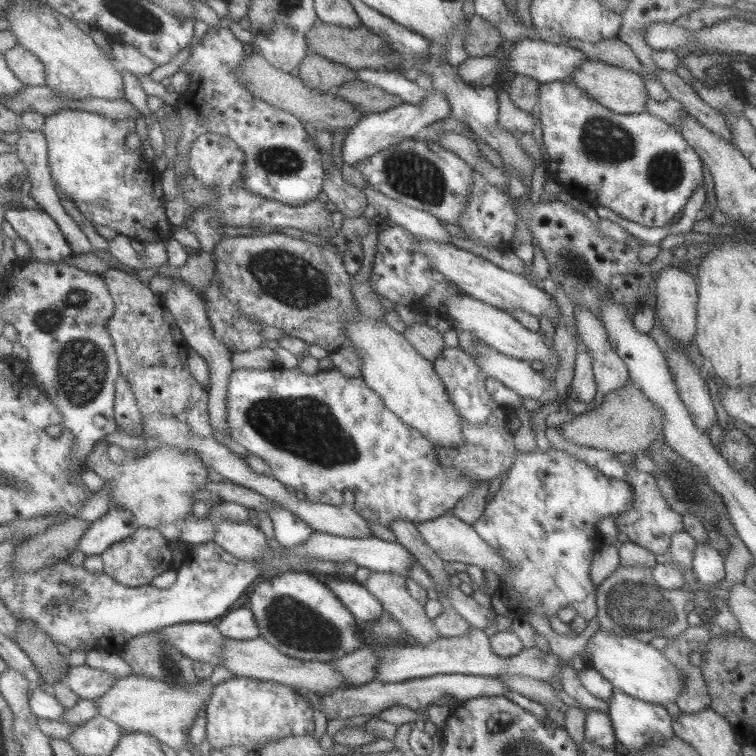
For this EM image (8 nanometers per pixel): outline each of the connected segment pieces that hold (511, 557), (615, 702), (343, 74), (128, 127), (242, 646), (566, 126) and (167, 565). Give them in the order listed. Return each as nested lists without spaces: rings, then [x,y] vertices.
[[[550,447],[539,451],[535,448],[533,451],[516,453],[495,496],[487,502],[481,516],[470,525],[505,560],[507,567],[498,580],[509,592],[519,594],[520,606],[516,612],[520,619],[526,619],[529,614],[539,614],[548,621],[549,616],[555,616],[557,610],[565,606],[576,611],[597,610],[597,583],[589,578],[595,540],[599,540],[596,524],[605,516],[629,510],[632,506],[631,489],[628,482],[605,476],[561,449]]]
[[[614,688],[611,699],[607,702],[609,709],[608,718],[614,731],[617,747],[622,754],[628,754],[641,748],[646,748],[655,742],[673,738],[672,717],[664,706],[659,704],[647,704],[643,700],[637,700]]]
[[[313,53],[301,61],[299,76],[311,89],[319,89],[325,93],[357,78],[357,71],[343,63],[327,59],[325,55]]]
[[[73,108],[63,109],[45,118],[42,131],[46,134],[50,148],[52,176],[61,190],[75,201],[77,208],[95,226],[109,226],[117,233],[125,234],[140,242],[161,242],[171,238],[173,224],[167,215],[167,201],[161,172],[151,160],[147,160],[138,150],[131,151],[125,144],[125,136],[137,130],[133,119],[115,120],[99,113]]]
[[[261,636],[253,640],[226,638],[226,646],[223,647],[223,666],[237,677],[286,684],[294,689],[315,692],[319,696],[323,696],[329,691],[335,691],[339,687],[353,685],[351,682],[347,682],[343,675],[339,674],[339,668],[335,668],[335,664],[289,656]]]
[[[566,80],[540,83],[538,92],[542,143],[548,158],[546,174],[569,195],[593,207],[606,206],[621,219],[653,228],[663,227],[672,220],[693,190],[703,184],[700,158],[674,126],[659,117],[646,110],[632,115],[611,112]]]
[[[139,527],[133,536],[113,544],[102,556],[105,562],[104,572],[113,576],[117,582],[133,588],[151,585],[156,576],[173,569],[171,541],[157,527]]]

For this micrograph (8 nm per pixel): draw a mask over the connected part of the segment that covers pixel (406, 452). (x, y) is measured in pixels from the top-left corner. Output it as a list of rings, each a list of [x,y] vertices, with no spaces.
[[[277,366],[277,368],[269,368],[267,370],[237,369],[231,376],[227,404],[229,404],[233,439],[239,442],[249,453],[265,461],[273,471],[273,477],[285,483],[293,491],[303,495],[310,502],[343,505],[343,502],[345,502],[345,490],[350,490],[355,497],[355,512],[367,522],[377,523],[387,527],[389,523],[395,522],[395,519],[405,519],[414,523],[431,520],[445,514],[447,510],[453,509],[456,501],[466,496],[471,489],[486,484],[479,480],[473,482],[471,478],[465,478],[459,470],[455,470],[453,466],[441,464],[439,458],[437,458],[437,454],[433,450],[431,441],[419,434],[419,431],[415,430],[415,428],[403,424],[402,419],[395,416],[395,413],[386,407],[382,397],[374,389],[371,389],[361,376],[349,377],[335,368],[319,371],[315,375],[301,372],[297,367],[291,369]]]

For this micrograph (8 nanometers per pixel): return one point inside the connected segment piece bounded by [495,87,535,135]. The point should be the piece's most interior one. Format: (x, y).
(509, 117)

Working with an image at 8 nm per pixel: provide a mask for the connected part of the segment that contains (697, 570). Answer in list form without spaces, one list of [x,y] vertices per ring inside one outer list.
[[[696,543],[691,561],[692,571],[697,580],[708,586],[714,586],[715,582],[723,583],[723,555],[717,549],[709,547],[705,543]]]

